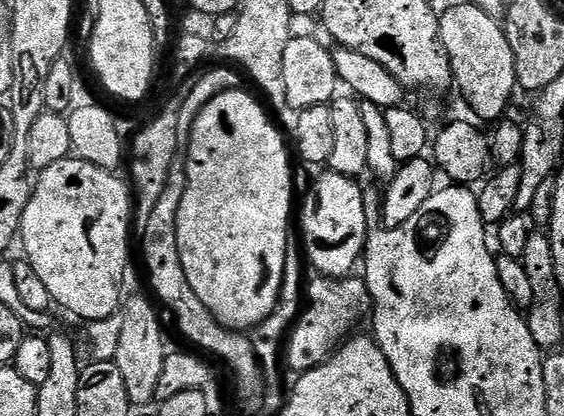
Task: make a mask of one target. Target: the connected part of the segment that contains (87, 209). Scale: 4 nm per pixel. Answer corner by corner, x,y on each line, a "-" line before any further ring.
67,157
56,161
56,165
48,165
48,169
37,172
36,182
33,184
28,201
28,209
24,209
22,218
22,229
20,232
20,247
26,250
25,262
36,269
40,276
40,281
44,281
44,286
48,288
51,300
58,303
66,311
71,311
74,315
79,315
82,321
93,321
96,319
107,319
109,315
115,314
119,310
122,295
122,278
126,275
126,262
130,259
130,191
131,188
118,180
119,176
112,171
105,171
88,161
77,157

